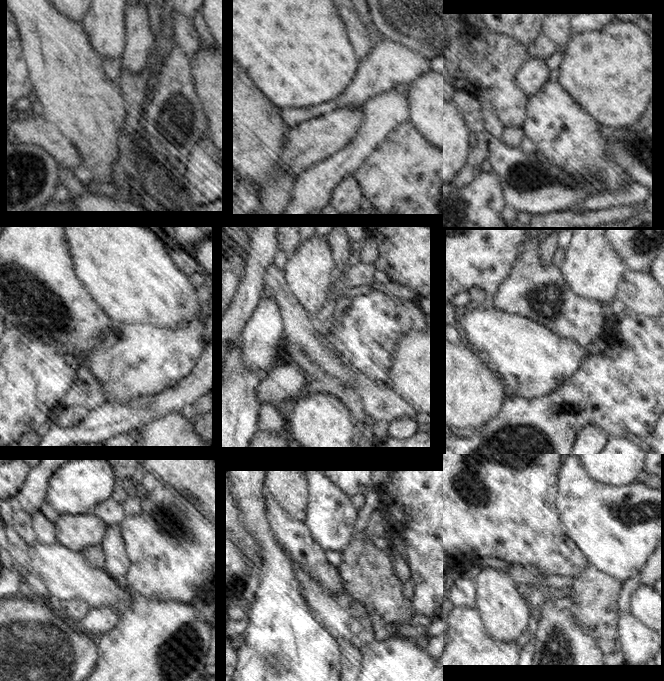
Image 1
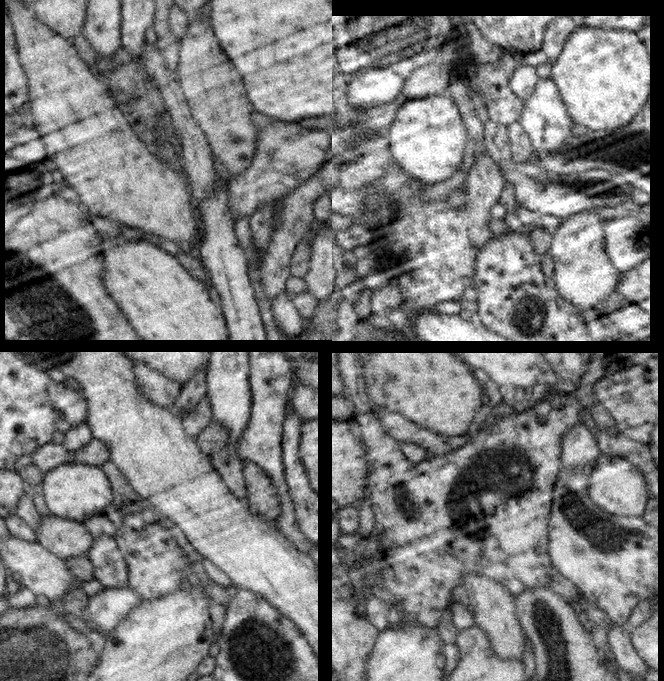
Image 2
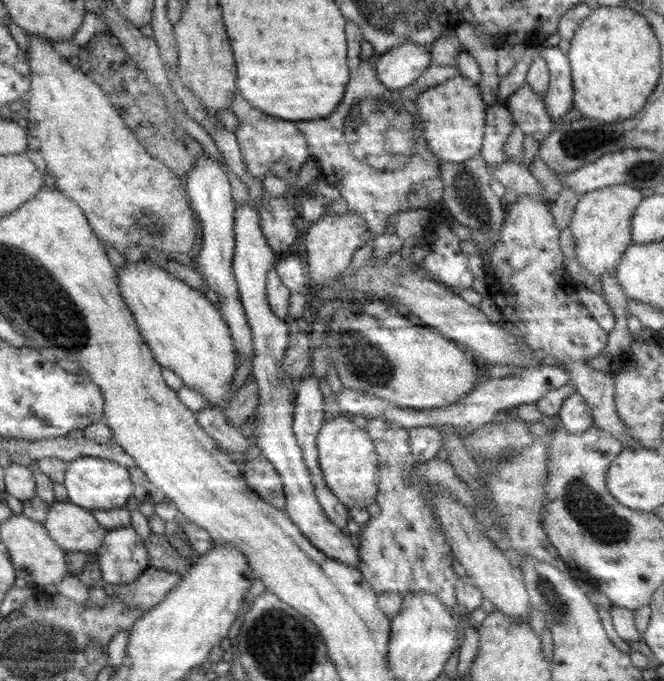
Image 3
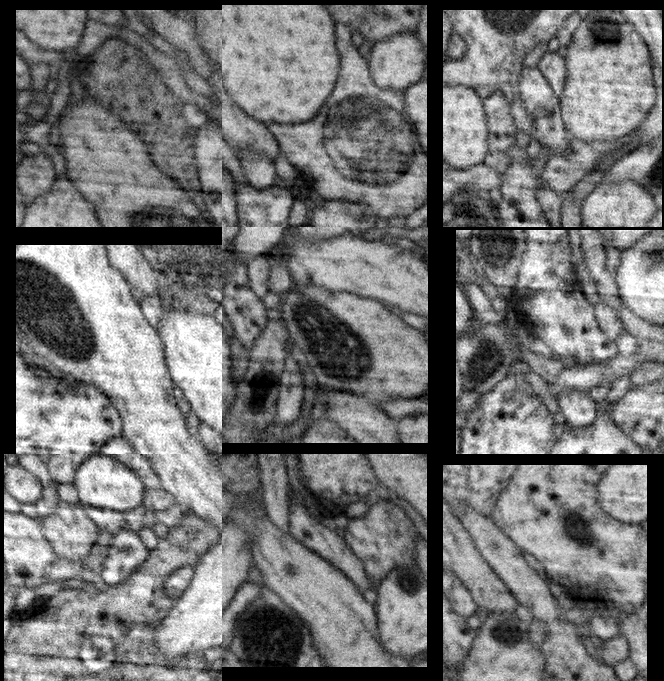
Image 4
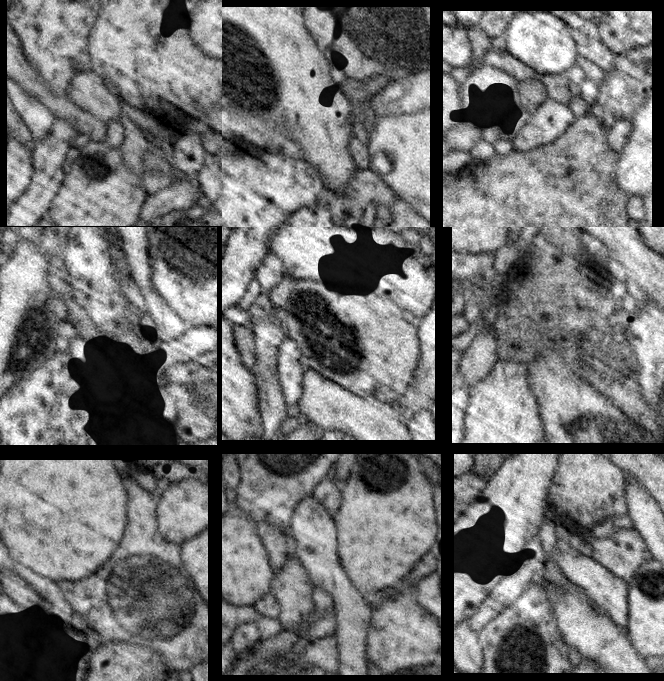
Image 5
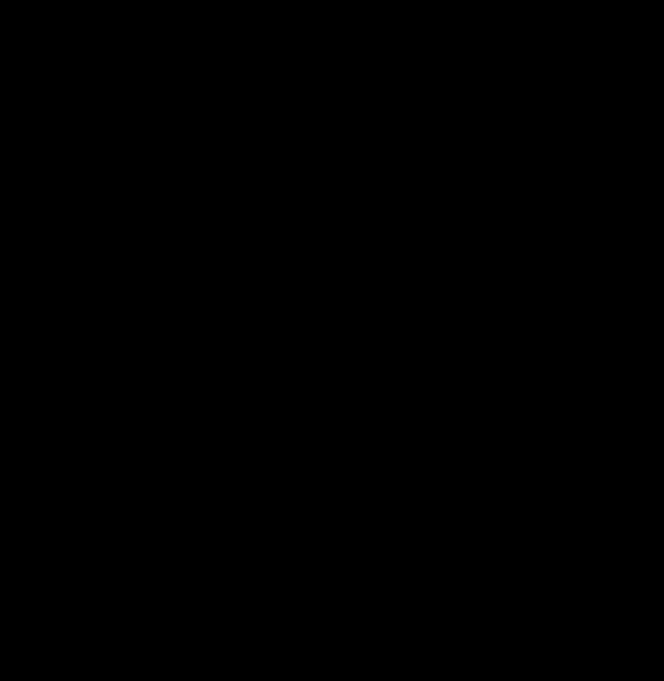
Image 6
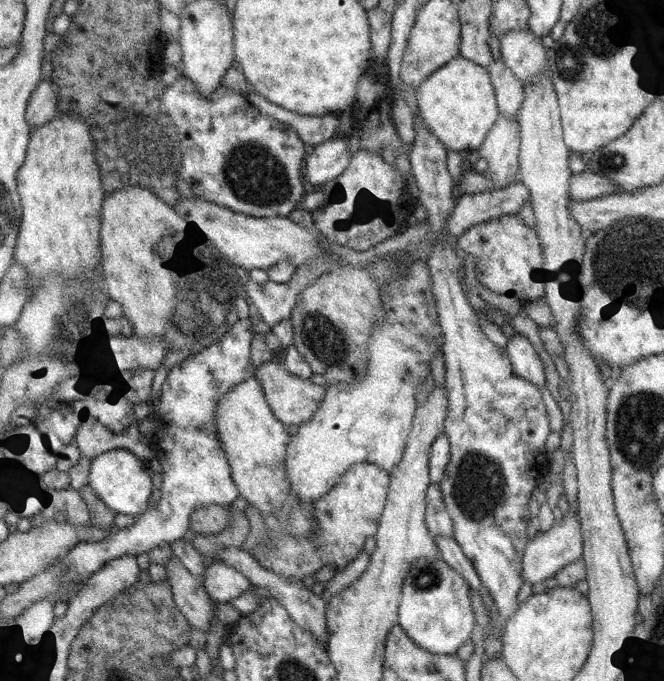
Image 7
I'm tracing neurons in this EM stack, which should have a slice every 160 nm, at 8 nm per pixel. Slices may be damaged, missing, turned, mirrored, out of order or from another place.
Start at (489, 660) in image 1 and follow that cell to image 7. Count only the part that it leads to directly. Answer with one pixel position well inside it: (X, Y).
(546, 643)

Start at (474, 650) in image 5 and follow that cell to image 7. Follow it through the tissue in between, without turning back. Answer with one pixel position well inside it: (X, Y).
(194, 604)

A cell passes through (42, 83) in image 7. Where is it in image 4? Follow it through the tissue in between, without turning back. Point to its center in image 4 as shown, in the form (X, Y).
(34, 174)

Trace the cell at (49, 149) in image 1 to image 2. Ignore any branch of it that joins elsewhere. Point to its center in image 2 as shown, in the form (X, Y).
(22, 143)

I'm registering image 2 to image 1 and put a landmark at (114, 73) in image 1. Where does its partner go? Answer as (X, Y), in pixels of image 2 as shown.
(111, 88)

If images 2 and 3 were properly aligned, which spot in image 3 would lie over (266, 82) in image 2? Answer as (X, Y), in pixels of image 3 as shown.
(262, 83)

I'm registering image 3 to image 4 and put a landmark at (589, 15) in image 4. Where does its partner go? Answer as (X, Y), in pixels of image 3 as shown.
(591, 6)

